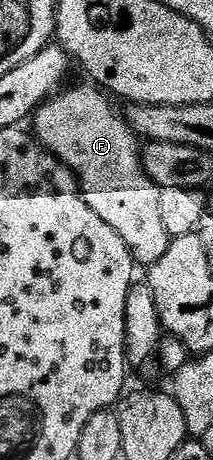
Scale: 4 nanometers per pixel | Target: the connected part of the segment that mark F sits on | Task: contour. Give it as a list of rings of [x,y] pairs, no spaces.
[[[69,85],[58,91],[53,98],[46,99],[32,116],[31,131],[42,147],[46,147],[63,166],[77,176],[79,190],[87,205],[91,205],[91,209],[95,209],[95,213],[99,213],[99,217],[103,217],[103,221],[107,221],[107,225],[111,225],[111,229],[123,237],[127,249],[133,255],[134,264],[141,266],[142,263],[142,268],[148,269],[155,265],[155,261],[159,261],[159,257],[163,257],[163,253],[167,253],[171,238],[163,225],[163,216],[159,214],[161,188],[156,187],[147,177],[141,164],[142,144],[139,136],[129,126],[129,120],[119,107],[117,111],[118,104],[102,88],[88,86]]]

